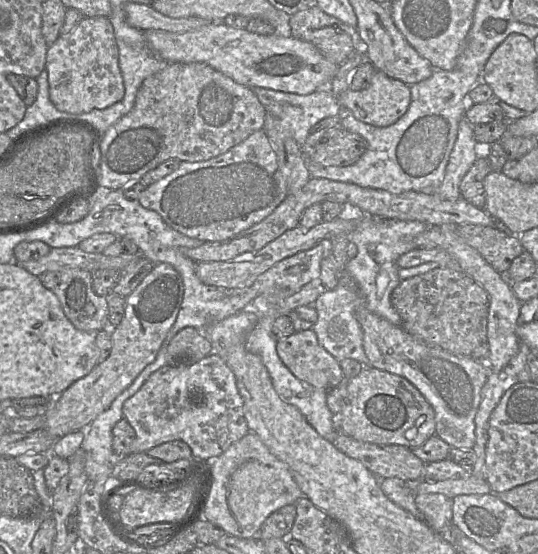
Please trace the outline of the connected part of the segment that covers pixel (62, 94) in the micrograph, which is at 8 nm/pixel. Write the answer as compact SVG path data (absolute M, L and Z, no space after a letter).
M85 17L69 34L60 37L46 54L49 97L55 108L71 114L105 109L125 94L119 50L109 17Z

